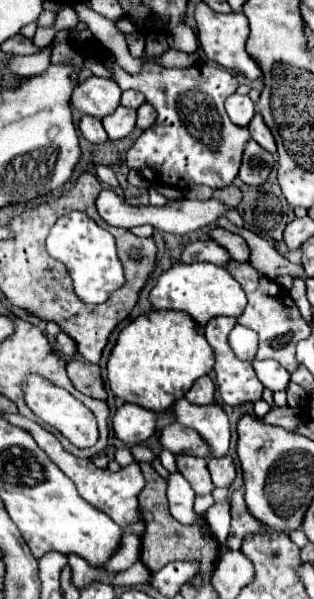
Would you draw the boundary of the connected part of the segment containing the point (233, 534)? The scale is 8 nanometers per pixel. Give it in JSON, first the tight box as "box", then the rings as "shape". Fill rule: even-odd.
{"box":[226,491,268,549],"shape":[[[234,491],[232,493],[232,529],[226,539],[226,545],[230,549],[240,549],[242,539],[248,533],[264,533],[268,527],[262,521],[252,519],[252,513],[248,513],[246,501],[244,501],[244,491]]]}

